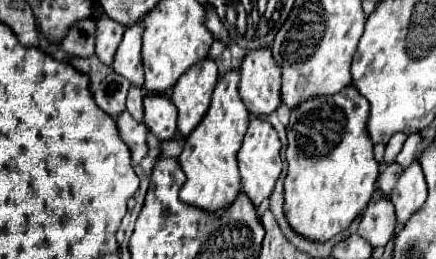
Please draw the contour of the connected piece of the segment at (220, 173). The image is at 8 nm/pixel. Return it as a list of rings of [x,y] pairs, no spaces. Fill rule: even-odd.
[[[231,70],[219,78],[213,90],[209,112],[205,114],[203,122],[187,136],[185,148],[179,156],[179,164],[187,176],[179,198],[205,212],[223,210],[231,206],[231,202],[235,202],[235,198],[241,194],[237,152],[249,126],[249,112],[239,98],[237,84],[239,84],[239,70]]]

